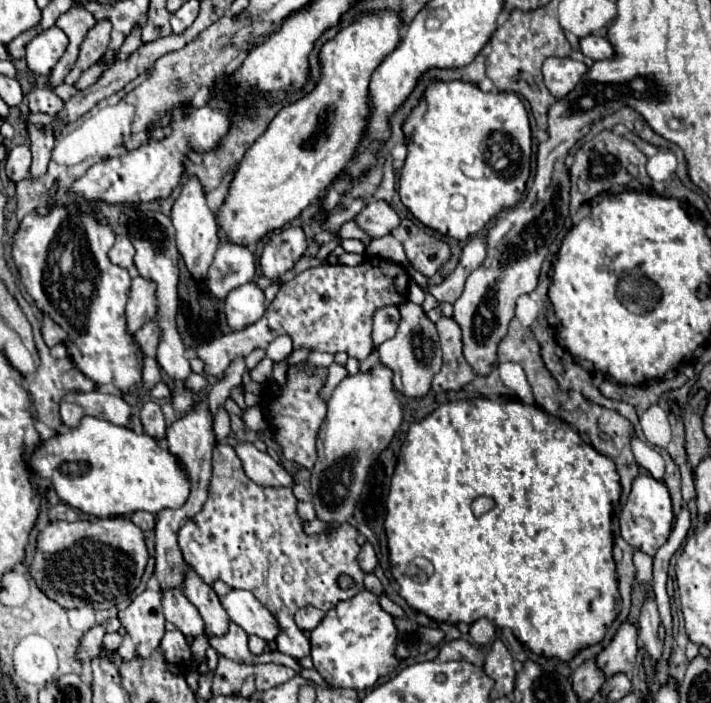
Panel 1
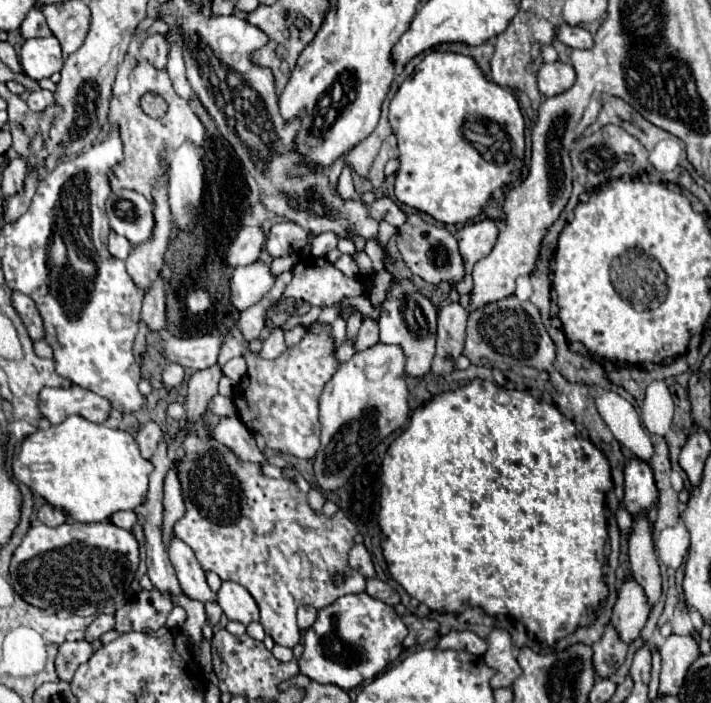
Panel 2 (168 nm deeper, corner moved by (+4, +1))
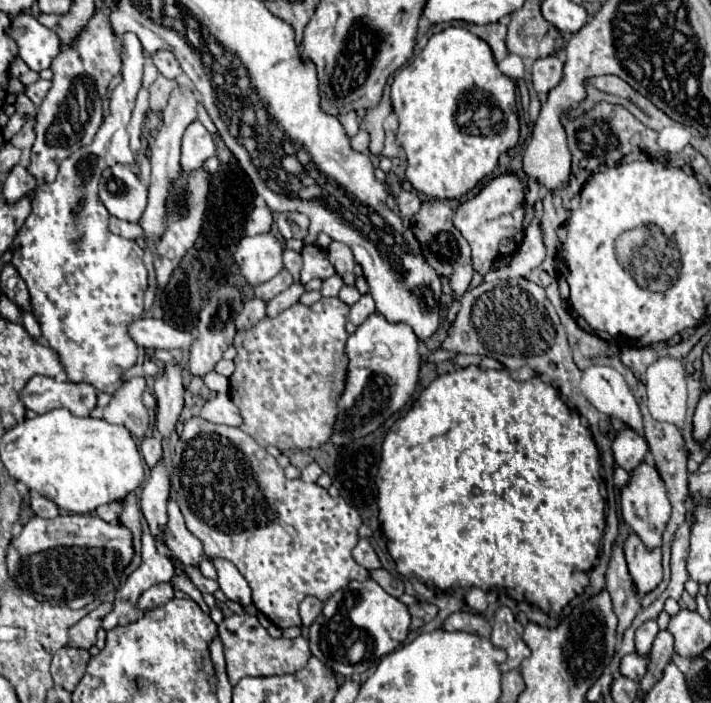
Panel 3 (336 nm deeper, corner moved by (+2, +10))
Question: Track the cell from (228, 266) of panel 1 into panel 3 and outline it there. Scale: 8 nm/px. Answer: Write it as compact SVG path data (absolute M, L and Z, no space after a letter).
M257 207L249 219L247 219L247 225L245 225L245 235L261 235L261 233L269 233L271 231L271 211L269 207Z

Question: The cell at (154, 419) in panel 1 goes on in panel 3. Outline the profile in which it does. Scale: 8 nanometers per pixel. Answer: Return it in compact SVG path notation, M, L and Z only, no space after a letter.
M145 435L139 449L141 449L141 455L149 467L153 467L163 455L163 445L157 435Z

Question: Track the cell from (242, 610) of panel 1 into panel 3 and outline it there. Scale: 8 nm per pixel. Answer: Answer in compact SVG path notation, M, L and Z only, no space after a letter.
M215 559L213 561L217 573L219 573L219 587L225 593L227 599L241 603L243 607L251 605L251 587L245 581L245 577L237 571L237 567L231 561L225 559Z

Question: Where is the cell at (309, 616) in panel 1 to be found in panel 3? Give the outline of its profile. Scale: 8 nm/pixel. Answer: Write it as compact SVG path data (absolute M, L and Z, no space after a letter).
M305 597L299 605L299 615L303 619L303 625L309 627L315 621L315 617L321 613L321 607L323 603L317 597Z

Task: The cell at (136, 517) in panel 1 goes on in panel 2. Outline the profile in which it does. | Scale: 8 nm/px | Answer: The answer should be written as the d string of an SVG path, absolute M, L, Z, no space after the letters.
M115 512L109 520L111 520L115 526L123 528L123 530L131 530L137 518L135 518L135 512Z

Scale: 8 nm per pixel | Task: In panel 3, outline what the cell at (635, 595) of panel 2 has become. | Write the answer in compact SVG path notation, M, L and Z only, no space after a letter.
M633 533L625 541L623 549L625 549L625 561L629 565L629 573L633 581L637 581L637 593L645 597L661 583L661 577L663 577L661 549L653 549L653 551L645 549L641 539Z

